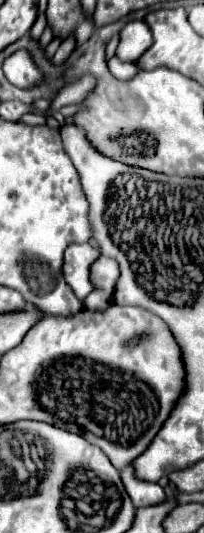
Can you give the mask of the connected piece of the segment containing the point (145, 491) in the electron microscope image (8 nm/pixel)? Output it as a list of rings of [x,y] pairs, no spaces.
[[[128,464],[126,468],[120,470],[120,476],[124,480],[124,486],[126,486],[126,492],[134,506],[140,508],[140,506],[154,506],[154,504],[160,504],[166,500],[166,494],[164,490],[160,488],[158,482],[146,482],[146,480],[140,480],[134,472],[134,468]]]

